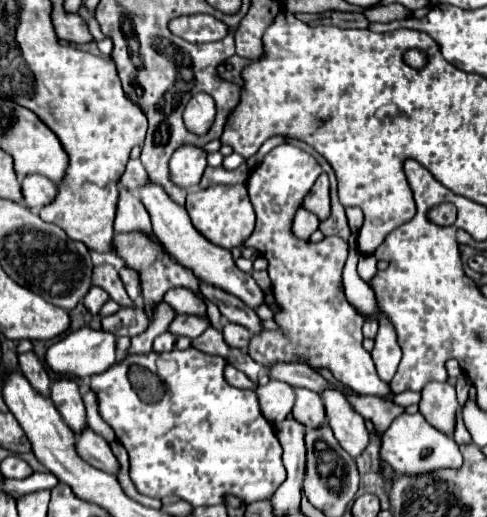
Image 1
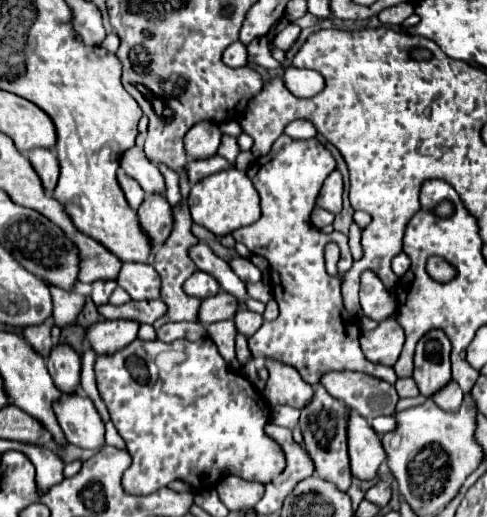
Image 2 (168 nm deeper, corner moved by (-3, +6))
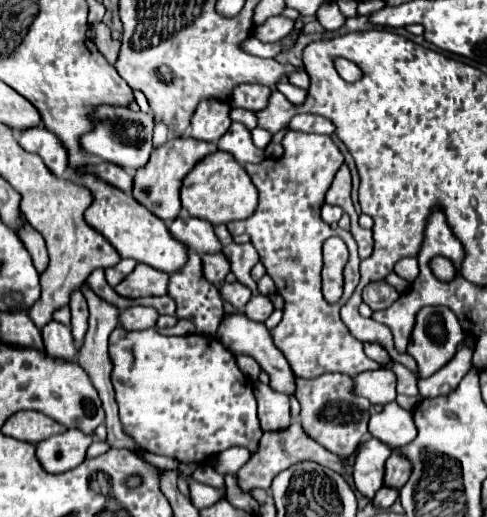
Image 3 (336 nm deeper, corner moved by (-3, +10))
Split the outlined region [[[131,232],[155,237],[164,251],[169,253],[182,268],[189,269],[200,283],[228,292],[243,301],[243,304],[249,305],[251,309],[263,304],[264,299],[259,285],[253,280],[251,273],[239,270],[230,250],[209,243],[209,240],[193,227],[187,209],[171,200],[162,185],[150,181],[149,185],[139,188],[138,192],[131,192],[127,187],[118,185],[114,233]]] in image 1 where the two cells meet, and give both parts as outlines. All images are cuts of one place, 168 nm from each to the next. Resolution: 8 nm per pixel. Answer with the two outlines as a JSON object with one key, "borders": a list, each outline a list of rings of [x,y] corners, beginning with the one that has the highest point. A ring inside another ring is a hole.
{"borders":[[[[150,181],[149,185],[139,188],[137,193],[139,200],[149,213],[154,237],[159,241],[159,245],[163,247],[164,251],[177,261],[177,264],[182,268],[189,269],[200,283],[228,292],[243,301],[243,304],[249,305],[251,309],[263,304],[264,299],[259,285],[253,280],[251,273],[239,270],[230,250],[209,243],[209,240],[205,239],[205,236],[202,236],[193,227],[187,209],[171,200],[162,185]]],[[[118,185],[118,207],[114,220],[114,233],[140,232],[154,237],[151,219],[137,192]]]]}

